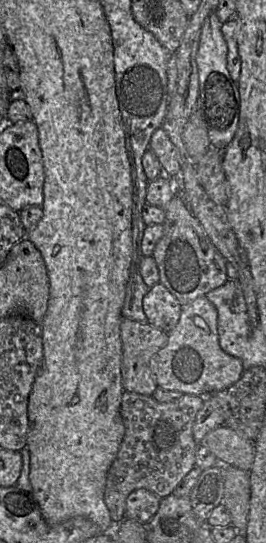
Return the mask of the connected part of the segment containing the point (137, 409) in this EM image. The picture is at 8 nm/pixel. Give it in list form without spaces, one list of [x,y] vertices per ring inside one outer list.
[[[124,390],[121,416],[125,435],[106,480],[105,503],[115,523],[125,519],[126,499],[137,489],[147,489],[158,497],[171,495],[195,466],[199,444],[193,437],[193,425],[204,397],[184,394],[176,401],[161,403],[153,396]]]

